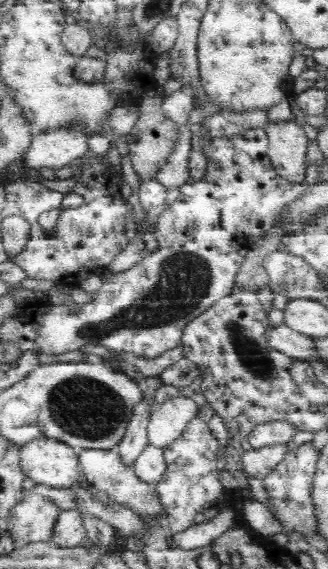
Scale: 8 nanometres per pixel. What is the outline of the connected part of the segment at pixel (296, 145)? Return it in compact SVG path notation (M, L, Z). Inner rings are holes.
M292 120L269 123L264 129L269 140L267 155L277 174L289 182L305 181L309 130Z

